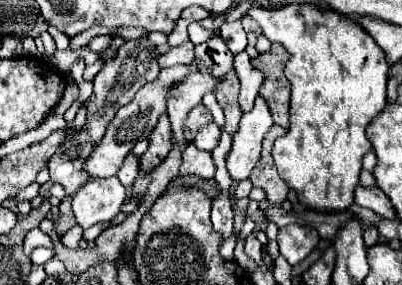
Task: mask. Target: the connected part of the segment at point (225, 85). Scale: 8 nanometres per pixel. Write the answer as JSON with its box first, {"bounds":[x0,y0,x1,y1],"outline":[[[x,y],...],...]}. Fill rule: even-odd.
{"bounds":[214,70,242,134],"outline":[[[230,70],[228,74],[222,76],[220,80],[220,88],[216,88],[214,96],[218,100],[218,104],[224,110],[226,116],[226,132],[234,134],[238,130],[241,120],[242,112],[240,112],[240,105],[238,102],[238,90],[240,90],[240,82],[234,70]]]}

